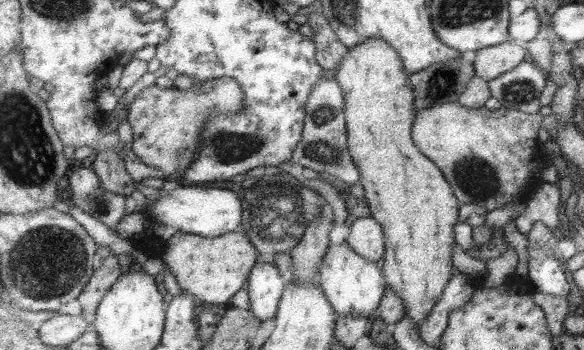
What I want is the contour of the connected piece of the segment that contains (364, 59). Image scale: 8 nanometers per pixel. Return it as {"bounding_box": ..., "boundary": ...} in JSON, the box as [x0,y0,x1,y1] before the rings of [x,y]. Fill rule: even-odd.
{"bounding_box":[336,39,462,331],"boundary":[[[367,39],[367,42],[360,43],[358,46],[351,48],[349,55],[345,55],[345,59],[341,61],[341,65],[339,65],[336,80],[341,84],[345,92],[344,116],[346,117],[346,125],[348,128],[348,148],[354,162],[360,169],[360,183],[365,189],[365,198],[372,209],[372,216],[383,225],[386,232],[386,255],[384,256],[385,260],[382,271],[386,277],[389,288],[383,296],[382,305],[378,307],[375,320],[383,320],[392,328],[407,315],[408,318],[413,319],[419,331],[420,323],[426,321],[431,310],[434,309],[437,302],[442,298],[447,284],[450,283],[450,279],[455,277],[455,272],[451,272],[451,269],[455,268],[453,267],[451,253],[453,253],[453,245],[456,243],[455,226],[460,220],[460,207],[462,203],[459,201],[458,196],[455,195],[454,187],[450,184],[450,180],[446,178],[442,168],[440,168],[434,160],[429,159],[429,157],[419,149],[419,146],[415,144],[414,137],[412,136],[414,121],[418,114],[418,107],[415,103],[415,90],[411,85],[410,75],[407,75],[407,69],[405,65],[403,65],[399,53],[395,51],[395,48],[389,42],[383,41],[383,39]]]}

